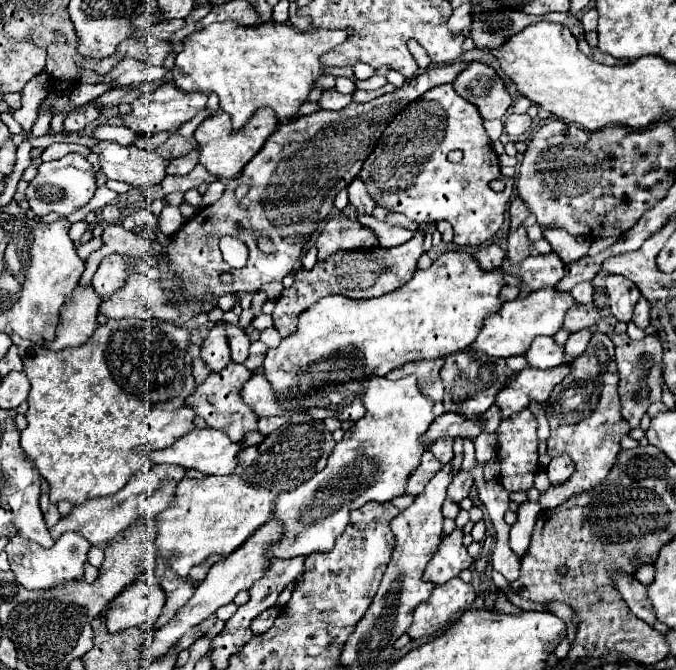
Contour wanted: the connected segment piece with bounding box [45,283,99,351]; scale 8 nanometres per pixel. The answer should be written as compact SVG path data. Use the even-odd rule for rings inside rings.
M77 283L73 295L67 299L67 305L63 305L57 337L53 343L45 343L45 347L59 351L85 343L97 329L97 311L99 295L93 291L91 285L83 287Z

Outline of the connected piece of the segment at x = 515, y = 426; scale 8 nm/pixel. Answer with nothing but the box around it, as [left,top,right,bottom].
[499,409,539,491]

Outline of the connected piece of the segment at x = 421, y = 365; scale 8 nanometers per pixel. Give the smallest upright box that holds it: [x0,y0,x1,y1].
[387,357,445,401]

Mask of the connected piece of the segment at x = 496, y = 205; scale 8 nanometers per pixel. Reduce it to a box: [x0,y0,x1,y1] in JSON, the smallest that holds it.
[359,83,513,247]

